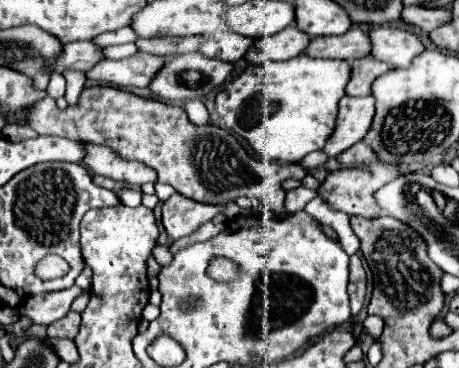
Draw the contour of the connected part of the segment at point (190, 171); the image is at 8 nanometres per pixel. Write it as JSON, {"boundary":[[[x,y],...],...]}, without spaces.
{"boundary":[[[106,85],[84,87],[78,103],[68,105],[64,111],[56,107],[52,97],[46,97],[32,105],[24,117],[28,119],[26,123],[40,135],[58,135],[80,143],[106,145],[122,159],[140,161],[158,173],[160,183],[172,185],[180,195],[194,201],[218,205],[238,197],[254,197],[278,217],[284,215],[286,191],[282,189],[282,181],[304,179],[312,169],[328,161],[324,151],[310,153],[302,165],[278,165],[264,159],[252,159],[226,129],[220,129],[212,123],[198,127],[190,123],[186,111],[178,105],[162,103],[158,99],[144,99]]]}

